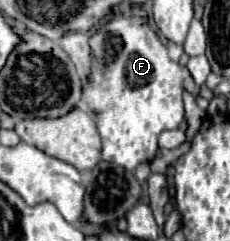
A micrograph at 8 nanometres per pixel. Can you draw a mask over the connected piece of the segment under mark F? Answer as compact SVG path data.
M113 16L113 20L101 26L89 42L93 50L93 68L89 82L83 84L81 104L99 114L97 128L103 138L103 160L119 164L127 172L135 172L141 162L151 162L155 158L157 136L163 130L173 130L183 124L183 90L189 90L193 96L197 96L199 90L193 80L189 80L189 72L185 72L185 66L169 60L165 44L159 40L155 30L139 16Z

